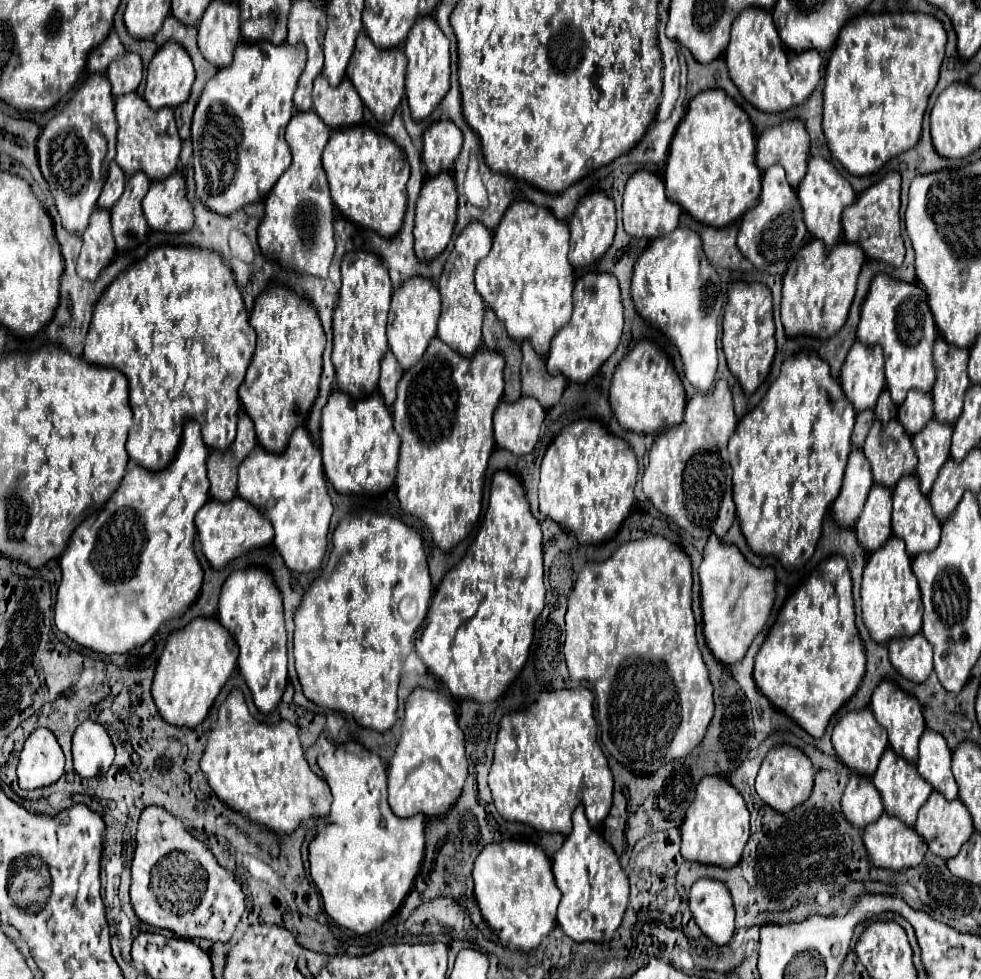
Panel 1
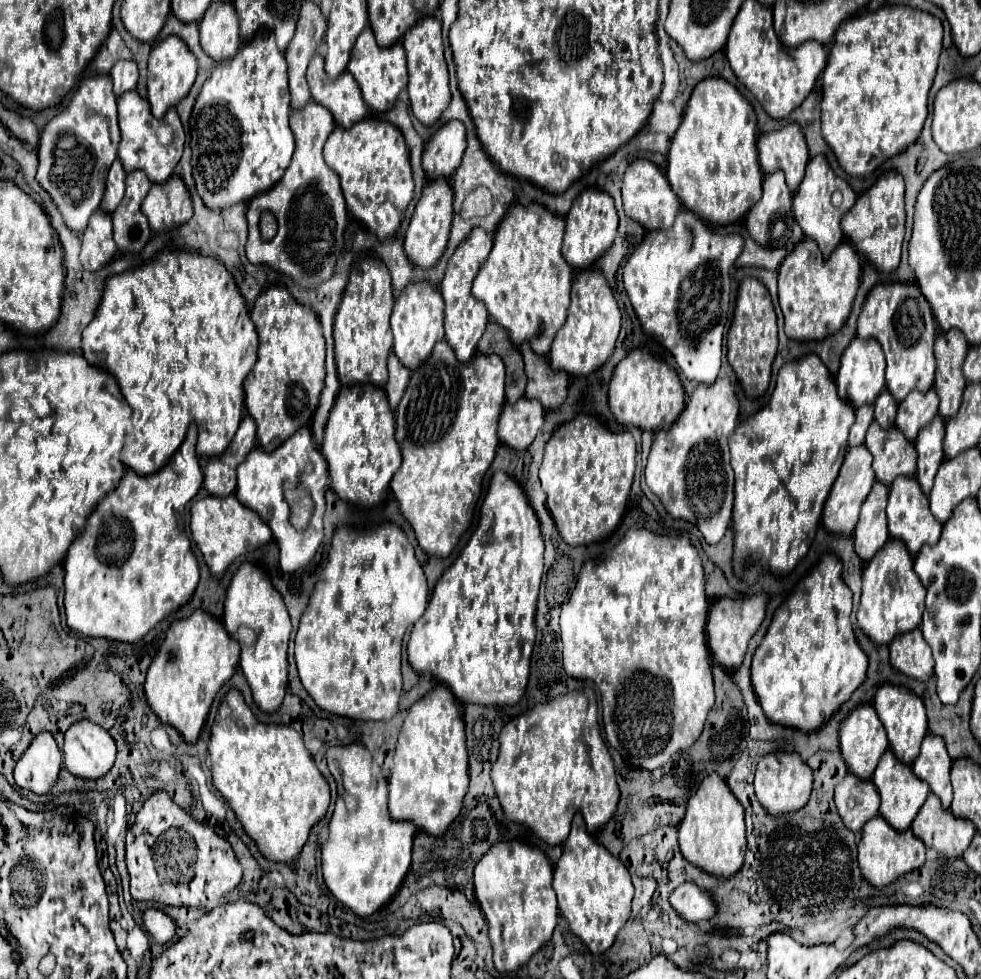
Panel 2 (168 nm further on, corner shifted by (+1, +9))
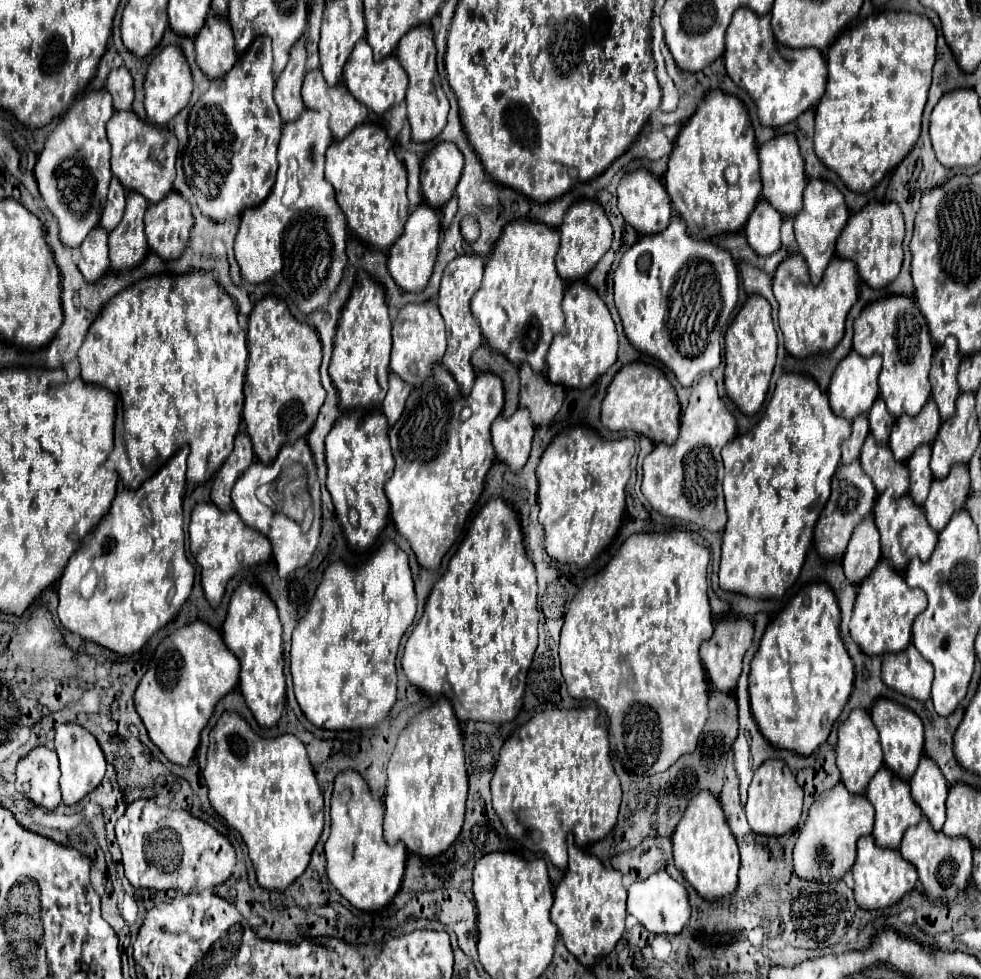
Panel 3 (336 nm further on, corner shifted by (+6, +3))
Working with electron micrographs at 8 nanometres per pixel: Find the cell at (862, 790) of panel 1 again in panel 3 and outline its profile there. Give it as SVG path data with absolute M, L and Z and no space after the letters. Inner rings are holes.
M842 784L826 790L810 806L808 818L798 832L794 844L794 872L802 880L820 884L836 884L852 872L856 860L856 842L860 836L870 836L874 824L874 808L864 796L852 796Z

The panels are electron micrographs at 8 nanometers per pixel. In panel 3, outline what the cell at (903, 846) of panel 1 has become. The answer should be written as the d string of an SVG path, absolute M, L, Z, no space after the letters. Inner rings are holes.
M864 836L858 840L858 858L852 868L852 876L854 876L856 904L864 910L882 910L894 906L918 884L916 868L910 862L906 862L898 854L898 850L886 850L876 846L872 836Z

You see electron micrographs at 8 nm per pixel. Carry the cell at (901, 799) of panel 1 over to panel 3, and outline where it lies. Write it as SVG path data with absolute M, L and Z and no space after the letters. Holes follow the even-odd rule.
M880 768L874 774L874 778L870 780L870 784L866 788L866 798L870 800L870 804L876 810L872 838L874 838L876 844L880 844L880 848L898 848L906 828L916 826L922 820L922 812L920 812L920 808L916 806L916 802L910 796L908 782L898 778L898 776L894 776L888 768Z

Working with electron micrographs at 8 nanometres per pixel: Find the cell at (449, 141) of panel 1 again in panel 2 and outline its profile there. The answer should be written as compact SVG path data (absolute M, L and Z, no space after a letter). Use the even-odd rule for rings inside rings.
M459 120L443 124L427 142L423 152L423 170L429 180L449 178L461 164L465 152L465 126Z

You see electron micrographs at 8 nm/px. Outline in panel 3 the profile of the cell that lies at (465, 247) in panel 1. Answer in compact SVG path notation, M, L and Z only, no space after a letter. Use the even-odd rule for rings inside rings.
M462 254L462 256L456 256L446 266L444 276L442 276L442 284L440 284L438 308L440 308L440 314L444 316L446 336L448 336L448 348L446 348L446 354L442 358L442 364L454 376L454 380L458 382L460 392L464 396L470 394L470 388L472 388L472 384L476 380L476 372L474 372L474 368L470 364L470 356L482 344L480 326L478 326L478 322L474 320L474 316L470 312L470 300L472 300L472 296L478 292L478 288L482 284L482 272L484 272L482 258L472 256L472 254Z

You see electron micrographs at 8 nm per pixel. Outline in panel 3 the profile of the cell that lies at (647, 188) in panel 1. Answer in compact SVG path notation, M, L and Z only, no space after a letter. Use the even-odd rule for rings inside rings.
M636 170L626 174L618 184L618 210L624 216L624 220L638 232L638 234L658 234L662 232L672 216L672 204L666 196L664 184L654 178L648 170Z

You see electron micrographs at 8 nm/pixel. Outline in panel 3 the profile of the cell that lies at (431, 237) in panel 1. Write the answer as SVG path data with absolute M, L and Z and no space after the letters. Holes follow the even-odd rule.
M420 204L408 216L404 234L392 244L388 252L388 272L404 292L418 292L426 288L434 268L434 260L438 256L438 242L440 242L440 214L428 204Z

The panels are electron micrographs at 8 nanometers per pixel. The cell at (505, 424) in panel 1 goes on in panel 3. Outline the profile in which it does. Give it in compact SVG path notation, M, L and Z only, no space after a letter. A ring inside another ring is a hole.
M518 408L510 418L498 416L492 424L492 444L496 458L506 464L514 474L522 472L534 436L534 422L526 408Z

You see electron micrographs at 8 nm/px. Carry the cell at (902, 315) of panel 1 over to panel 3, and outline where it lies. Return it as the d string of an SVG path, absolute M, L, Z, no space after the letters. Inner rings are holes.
M886 296L866 306L854 322L854 350L860 356L882 356L884 362L878 376L880 396L886 400L886 406L894 416L916 416L931 395L928 372L931 370L934 344L928 324L918 312L914 300L908 296Z

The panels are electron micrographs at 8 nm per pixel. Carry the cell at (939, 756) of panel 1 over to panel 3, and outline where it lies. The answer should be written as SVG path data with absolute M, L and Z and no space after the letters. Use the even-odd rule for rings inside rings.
M922 756L918 770L910 778L910 790L912 798L920 806L922 814L928 818L932 828L938 832L944 824L944 802L948 796L948 784L938 770L938 766L928 760L928 756Z

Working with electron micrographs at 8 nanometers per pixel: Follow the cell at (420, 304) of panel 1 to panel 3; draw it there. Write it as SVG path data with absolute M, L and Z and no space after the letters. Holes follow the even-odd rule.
M436 302L406 304L398 312L398 318L392 326L392 340L394 340L392 360L390 360L392 372L402 376L402 380L406 380L406 384L410 386L422 384L430 376L432 368L440 364L446 352L445 324L442 314L438 312L438 304Z

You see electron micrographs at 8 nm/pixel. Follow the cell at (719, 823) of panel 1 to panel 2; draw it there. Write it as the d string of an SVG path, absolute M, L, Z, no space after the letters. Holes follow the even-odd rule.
M711 772L709 776L705 776L697 792L689 798L687 814L677 828L679 828L681 854L691 864L723 878L733 876L741 868L747 850L745 810L741 802L731 794L727 782L719 778L719 774Z

